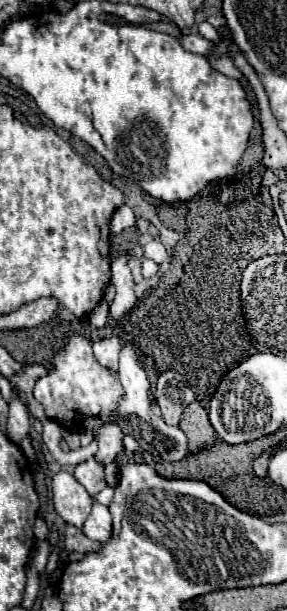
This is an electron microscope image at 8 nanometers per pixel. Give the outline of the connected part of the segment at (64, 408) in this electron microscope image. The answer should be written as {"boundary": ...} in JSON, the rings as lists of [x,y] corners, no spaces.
{"boundary":[[[68,333],[62,339],[60,351],[52,357],[52,367],[48,375],[40,377],[34,385],[34,399],[44,405],[48,419],[56,421],[62,429],[72,433],[92,433],[98,441],[98,453],[94,459],[98,463],[114,463],[124,451],[124,431],[120,431],[120,417],[116,415],[118,399],[124,395],[120,387],[120,377],[108,367],[100,367],[92,355],[92,343],[78,333]]]}

